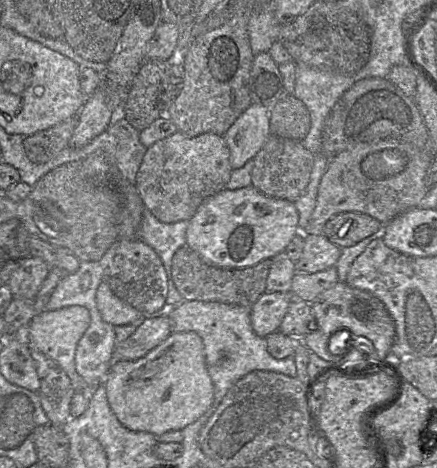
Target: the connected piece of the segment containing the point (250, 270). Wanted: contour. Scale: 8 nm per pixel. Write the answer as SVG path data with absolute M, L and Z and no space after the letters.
M185 245L179 248L173 256L171 277L184 301L221 302L252 306L266 292L270 266L271 259L265 259L247 268L219 268L207 264L197 252Z

